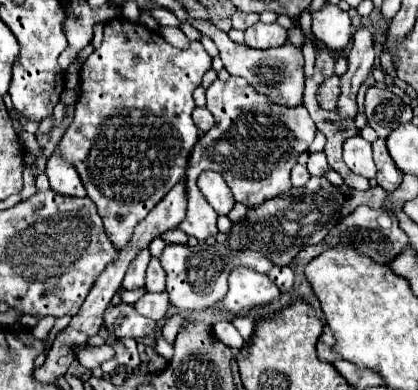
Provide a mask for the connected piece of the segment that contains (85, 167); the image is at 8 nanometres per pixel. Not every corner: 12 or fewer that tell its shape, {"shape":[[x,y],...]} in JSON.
{"shape":[[116,17],[58,149],[118,249],[184,177],[210,69]]}

